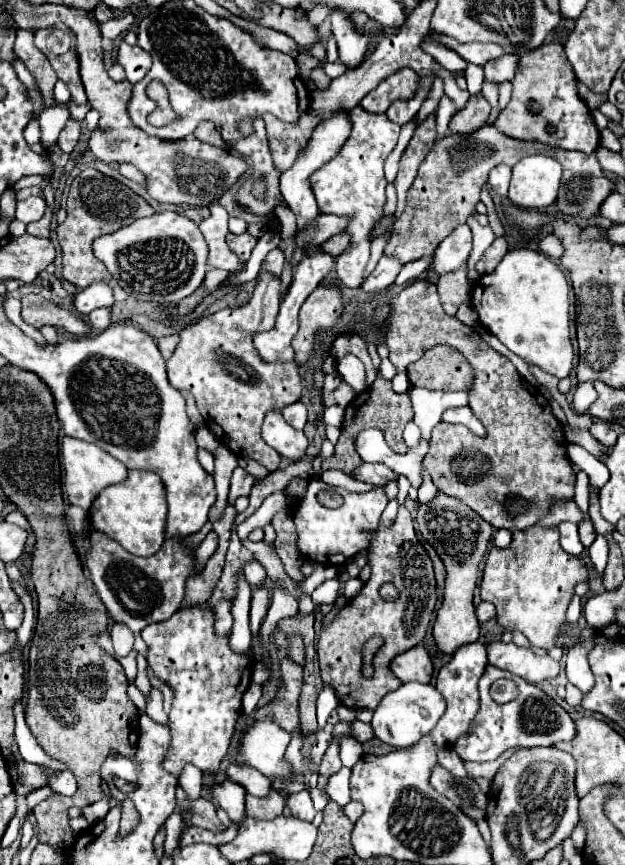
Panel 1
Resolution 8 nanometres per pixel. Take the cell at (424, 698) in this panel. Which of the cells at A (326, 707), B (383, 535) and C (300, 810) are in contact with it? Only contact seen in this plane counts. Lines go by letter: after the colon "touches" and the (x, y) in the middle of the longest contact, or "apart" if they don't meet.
A: apart
B: touches (385, 695)
C: apart

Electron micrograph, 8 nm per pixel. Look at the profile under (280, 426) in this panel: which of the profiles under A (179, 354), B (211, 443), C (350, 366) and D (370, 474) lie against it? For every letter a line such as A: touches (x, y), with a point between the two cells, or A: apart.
A: touches (261, 434)
B: apart
C: apart
D: apart

